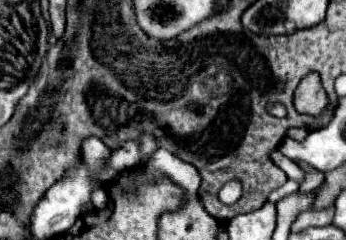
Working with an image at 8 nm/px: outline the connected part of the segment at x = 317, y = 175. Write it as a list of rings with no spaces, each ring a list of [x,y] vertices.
[[[294,160],[294,162],[304,170],[304,182],[302,182],[302,186],[300,186],[300,192],[302,192],[302,194],[314,192],[314,190],[324,182],[324,174],[322,174],[320,170],[314,170],[314,166],[310,166],[310,164],[306,164],[306,162],[298,162],[298,160]]]

